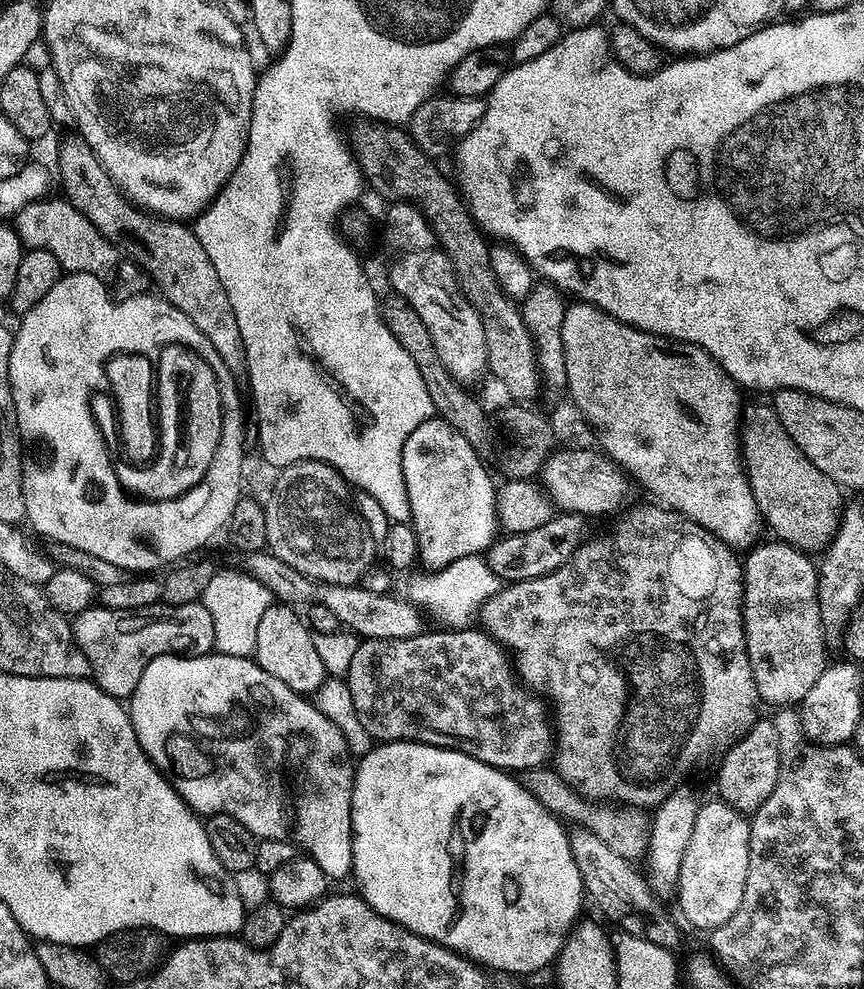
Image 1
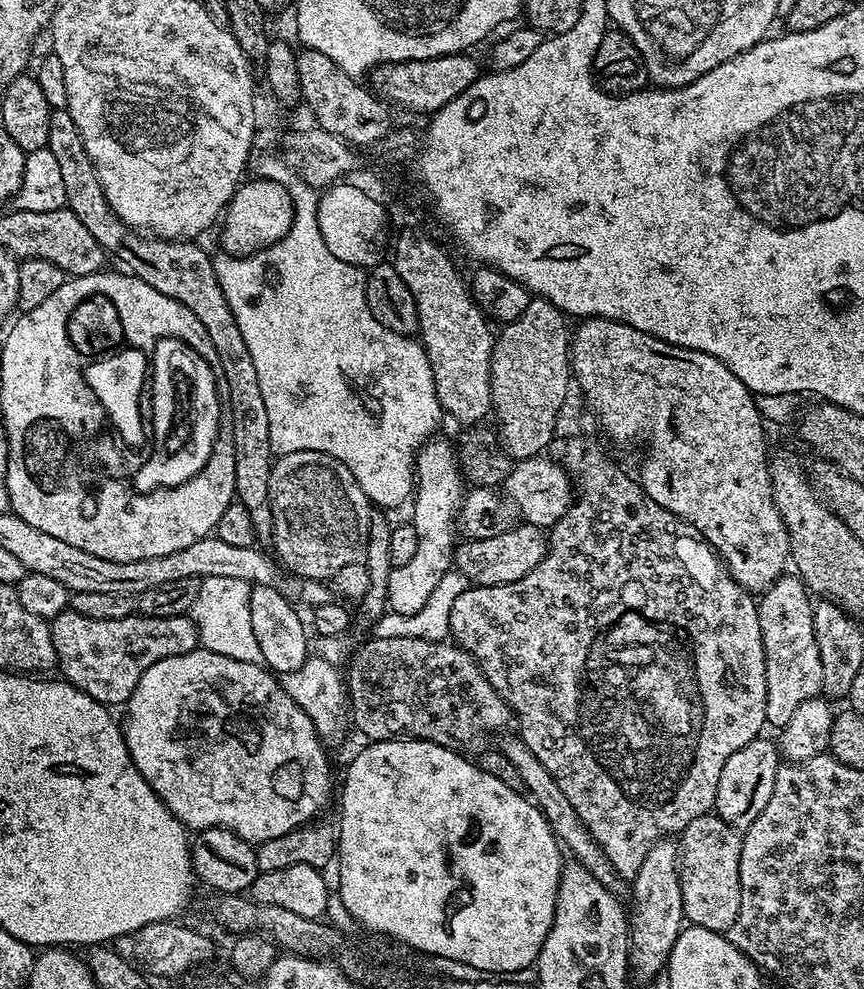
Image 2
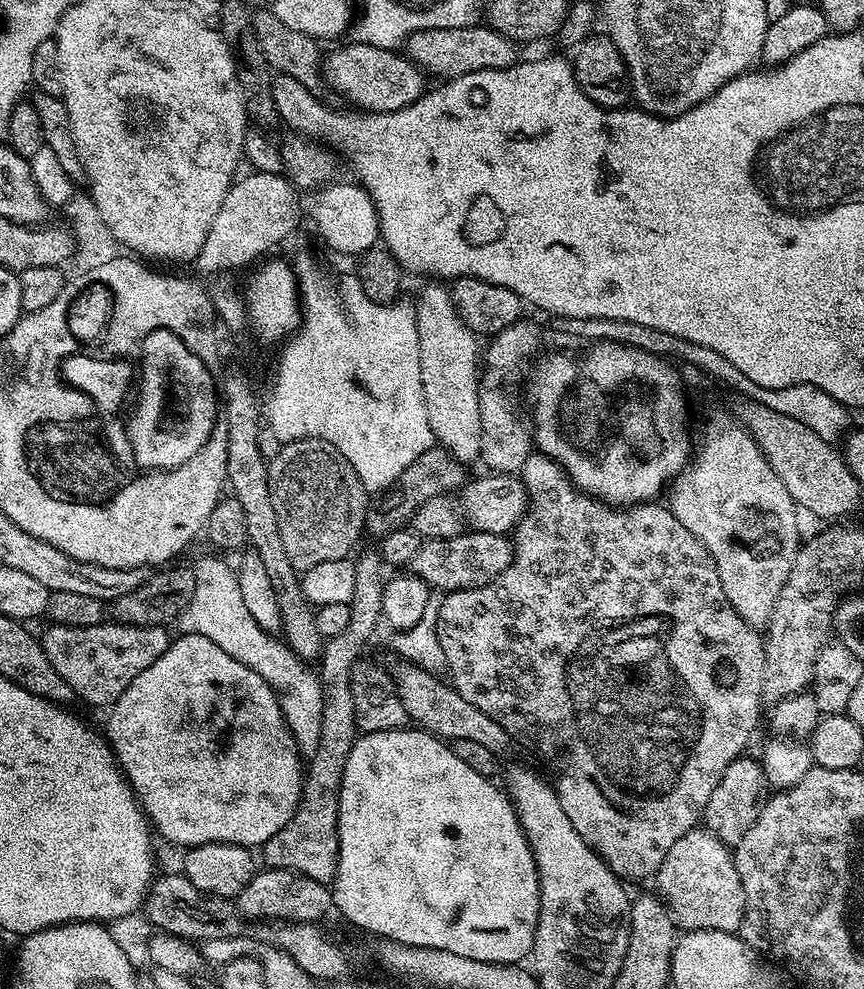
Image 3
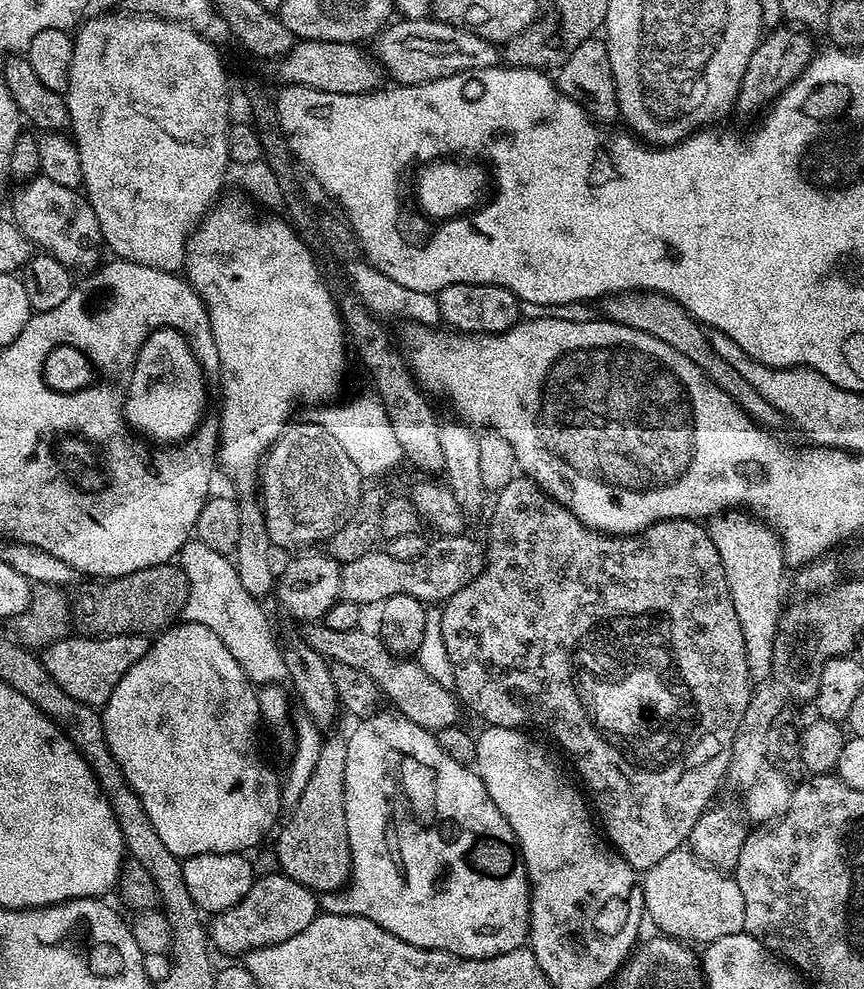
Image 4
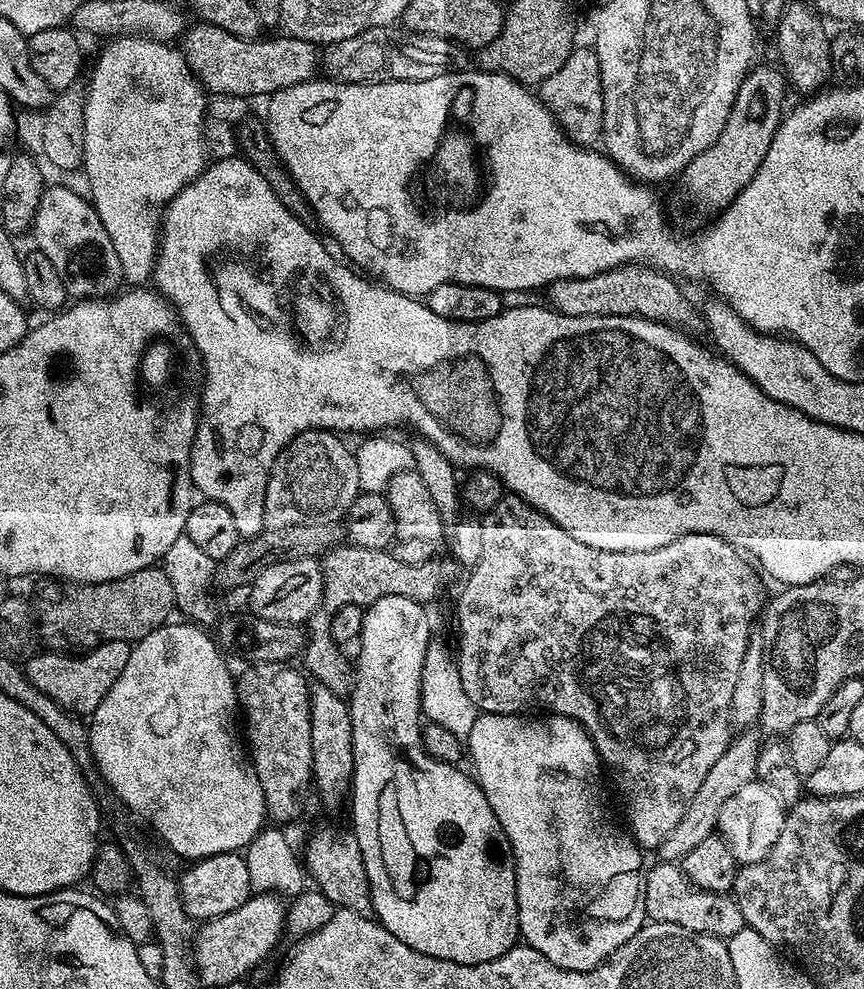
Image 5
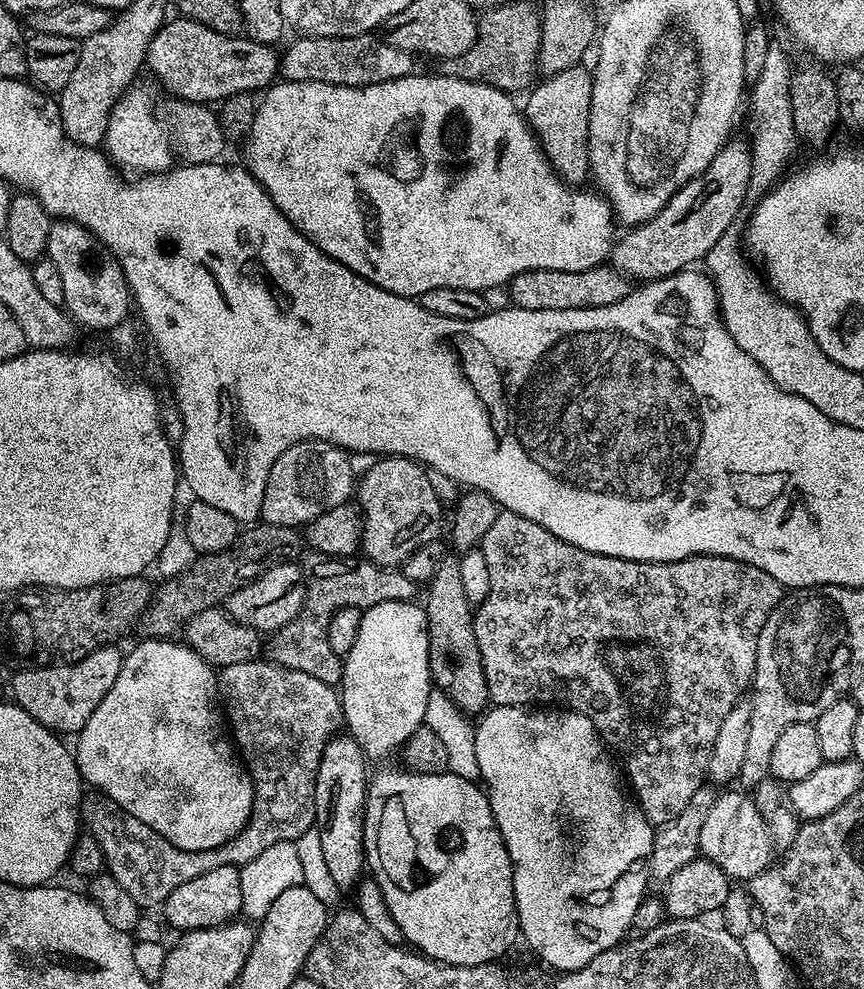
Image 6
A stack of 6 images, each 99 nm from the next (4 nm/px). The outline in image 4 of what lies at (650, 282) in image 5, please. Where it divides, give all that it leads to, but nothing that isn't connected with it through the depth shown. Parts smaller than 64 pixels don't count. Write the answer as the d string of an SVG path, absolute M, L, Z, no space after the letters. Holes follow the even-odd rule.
M619 292L616 296L603 297L599 301L598 307L604 311L601 312L603 319L613 320L615 324L622 326L630 326L634 330L642 330L646 334L674 346L674 350L686 354L707 374L714 382L714 386L718 386L718 390L726 390L726 394L730 394L730 398L734 398L736 405L761 428L776 430L779 424L785 423L782 413L774 410L774 406L770 406L770 402L766 402L766 398L762 398L762 394L758 394L754 390L754 386L750 386L750 382L746 382L746 378L742 378L742 374L738 374L738 370L734 370L734 366L722 362L718 350L714 350L705 325L699 324L680 304L674 303L667 296Z

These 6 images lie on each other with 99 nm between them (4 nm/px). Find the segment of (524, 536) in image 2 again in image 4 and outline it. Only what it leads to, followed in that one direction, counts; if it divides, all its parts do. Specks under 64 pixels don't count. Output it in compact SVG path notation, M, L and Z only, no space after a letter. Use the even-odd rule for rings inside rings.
M468 534L440 536L429 543L427 550L410 562L390 558L386 550L377 550L354 558L354 562L343 565L341 570L340 595L345 600L361 606L383 605L392 596L409 596L425 606L440 606L462 586L470 586L484 568L486 548L483 543L471 540Z

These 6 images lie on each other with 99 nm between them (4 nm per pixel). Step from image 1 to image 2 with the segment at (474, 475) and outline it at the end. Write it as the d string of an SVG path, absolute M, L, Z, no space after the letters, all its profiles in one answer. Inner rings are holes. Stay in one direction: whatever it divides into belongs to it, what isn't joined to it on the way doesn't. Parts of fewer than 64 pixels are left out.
M429 438L416 453L414 469L414 499L411 501L410 523L418 534L418 551L406 566L390 570L388 583L388 606L397 616L413 616L426 606L430 590L442 582L442 578L453 567L454 553L458 543L456 514L464 499L466 481L456 463L454 444L448 440Z

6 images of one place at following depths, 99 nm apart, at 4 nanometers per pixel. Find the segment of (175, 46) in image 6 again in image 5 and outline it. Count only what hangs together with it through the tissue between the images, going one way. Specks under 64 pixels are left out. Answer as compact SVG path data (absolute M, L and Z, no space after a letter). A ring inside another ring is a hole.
M196 22L185 31L182 37L182 51L190 70L196 75L196 79L213 97L216 95L271 98L276 92L313 79L318 72L317 45L312 44L309 40L299 40L287 34L279 35L273 40L264 40L265 38L243 40L242 38L234 38L234 34L226 34L226 30L218 30L218 26Z

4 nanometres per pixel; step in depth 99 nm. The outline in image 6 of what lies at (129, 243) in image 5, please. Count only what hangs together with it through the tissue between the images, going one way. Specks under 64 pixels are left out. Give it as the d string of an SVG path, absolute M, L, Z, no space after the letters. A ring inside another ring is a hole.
M138 86L125 92L112 107L102 148L113 165L120 170L125 168L128 174L159 174L169 171L174 164L174 149L165 125L158 119L158 112L152 109L152 96Z

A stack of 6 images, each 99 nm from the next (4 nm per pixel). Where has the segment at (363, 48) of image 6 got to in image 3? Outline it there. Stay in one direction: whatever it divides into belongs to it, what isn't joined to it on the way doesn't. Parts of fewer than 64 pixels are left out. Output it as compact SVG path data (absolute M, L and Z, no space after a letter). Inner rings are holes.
M487 26L418 30L406 41L408 59L429 77L440 76L436 78L451 78L478 70L509 68L511 64L517 63L516 48L517 41L506 38L501 32L495 32Z

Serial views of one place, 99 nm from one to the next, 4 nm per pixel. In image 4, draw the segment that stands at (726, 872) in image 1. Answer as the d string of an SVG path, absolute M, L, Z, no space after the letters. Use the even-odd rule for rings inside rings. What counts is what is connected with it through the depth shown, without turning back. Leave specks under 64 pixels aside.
M691 851L666 854L662 862L643 873L642 887L644 910L657 933L681 942L707 946L718 938L744 931L742 890L738 890L735 879L718 868L703 864Z

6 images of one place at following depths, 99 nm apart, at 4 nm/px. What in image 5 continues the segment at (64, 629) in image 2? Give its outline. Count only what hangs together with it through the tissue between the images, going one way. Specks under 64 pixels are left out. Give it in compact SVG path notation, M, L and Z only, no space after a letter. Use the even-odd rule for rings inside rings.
M105 642L97 648L89 648L83 654L65 654L51 650L37 651L35 656L23 661L24 676L28 683L38 686L42 694L54 698L58 706L67 712L90 714L106 698L106 693L114 682L118 682L118 674L126 667L130 658L132 644L129 642Z

